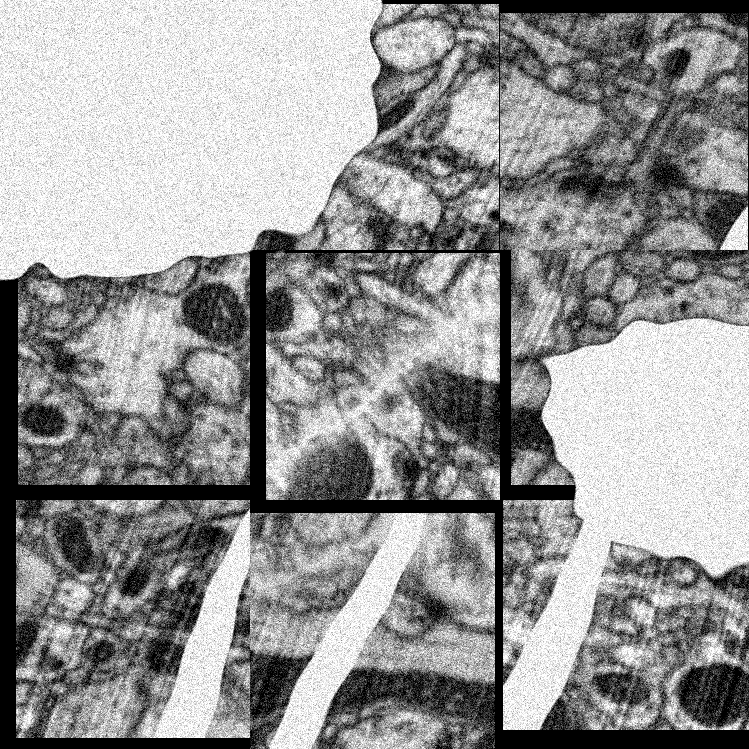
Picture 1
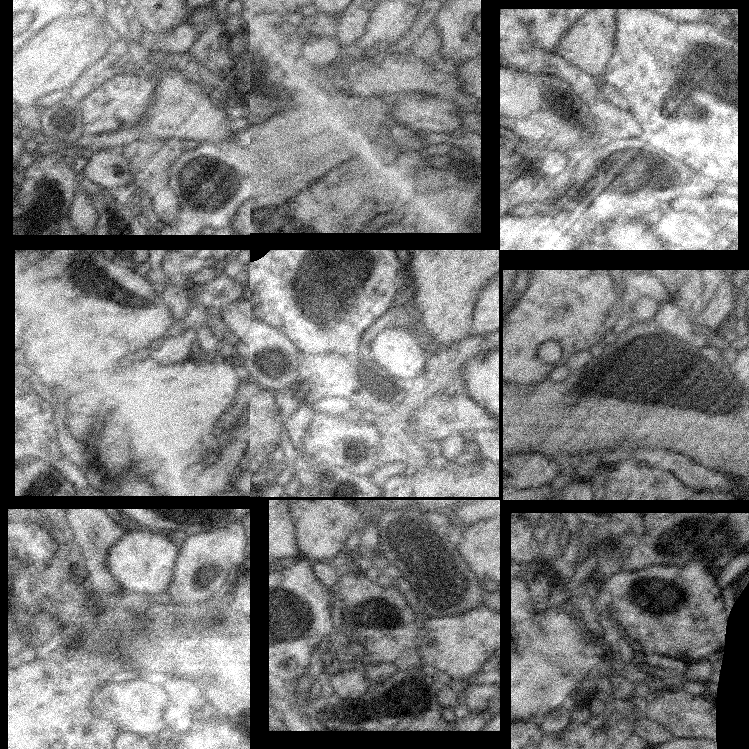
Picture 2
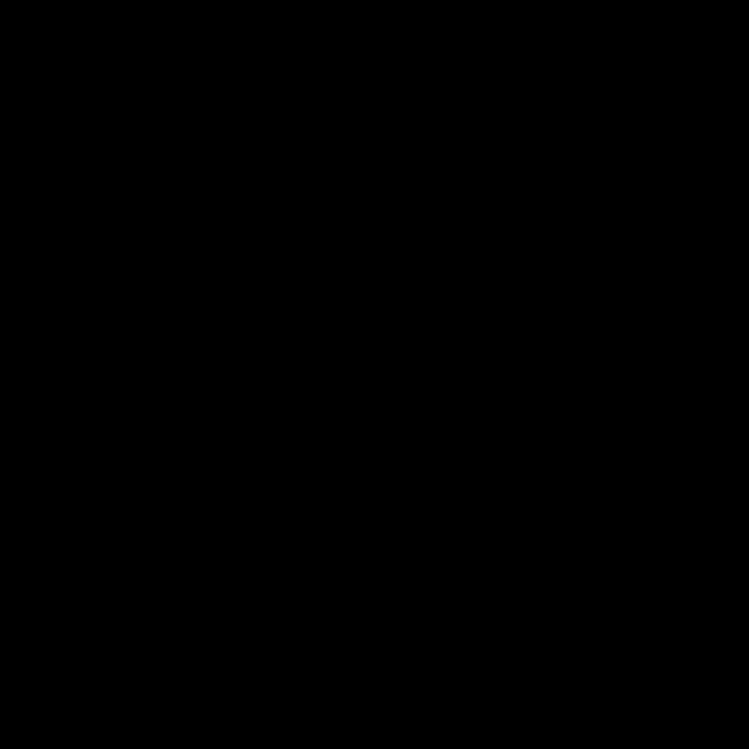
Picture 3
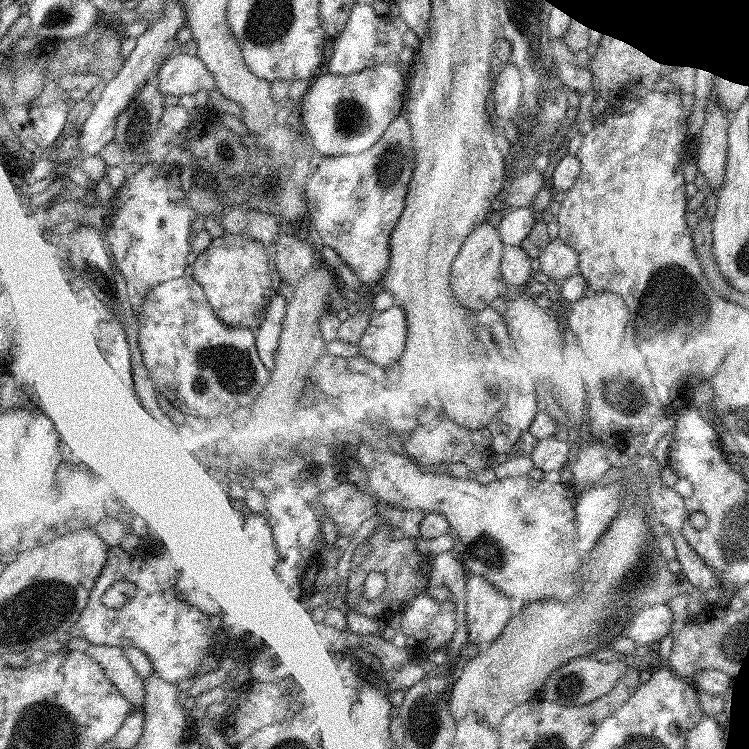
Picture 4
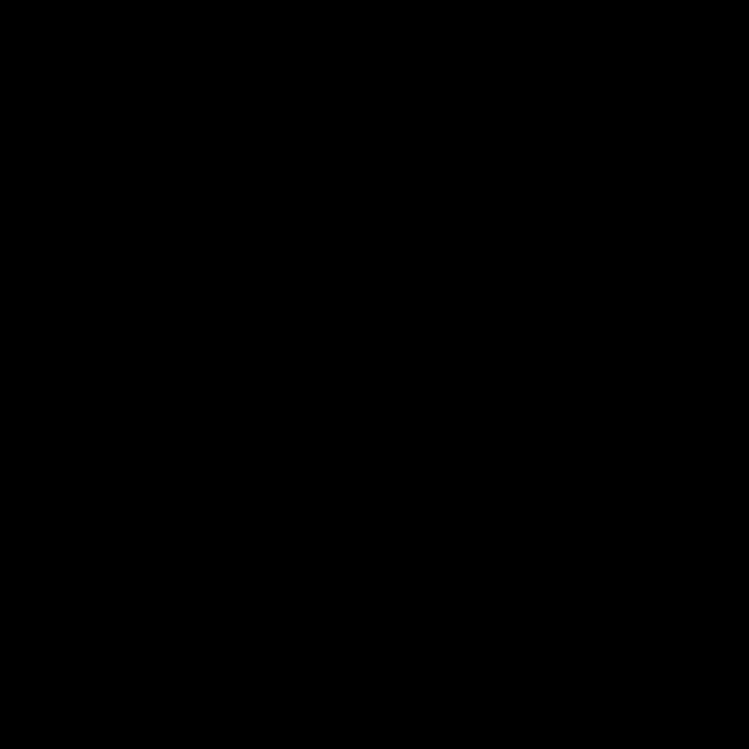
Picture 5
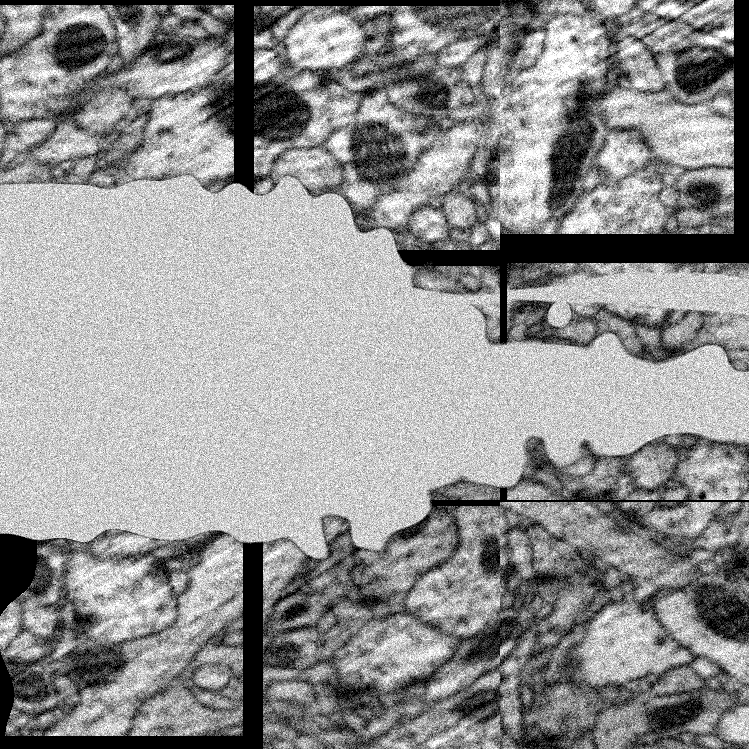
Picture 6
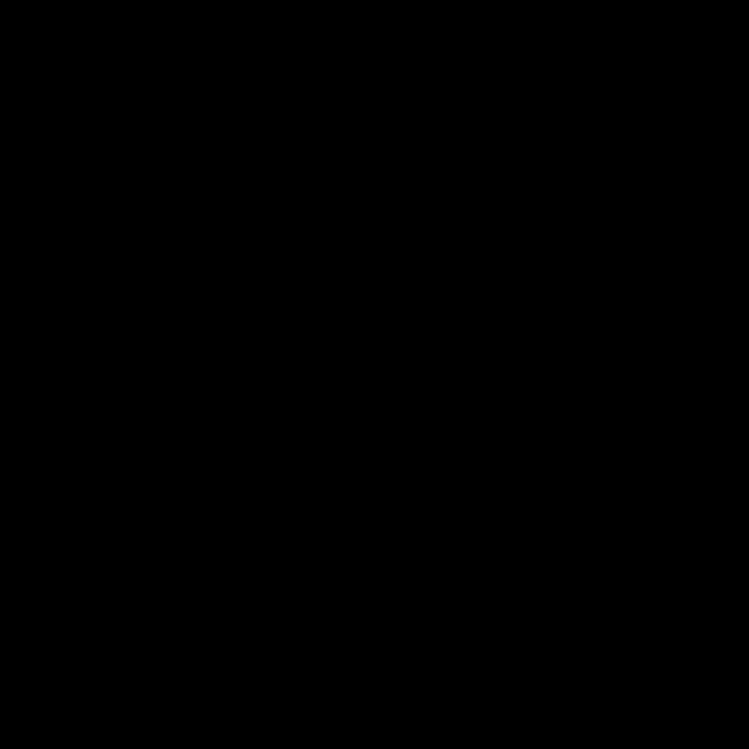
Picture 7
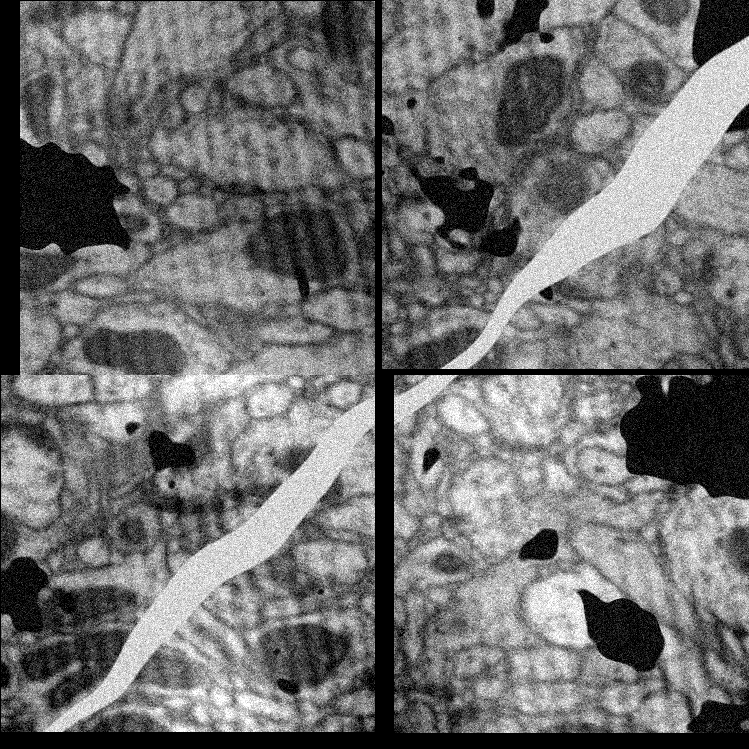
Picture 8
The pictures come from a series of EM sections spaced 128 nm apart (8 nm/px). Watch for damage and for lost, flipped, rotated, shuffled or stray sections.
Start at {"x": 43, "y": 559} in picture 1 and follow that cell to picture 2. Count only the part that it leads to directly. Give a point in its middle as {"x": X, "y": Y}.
{"x": 150, "y": 169}

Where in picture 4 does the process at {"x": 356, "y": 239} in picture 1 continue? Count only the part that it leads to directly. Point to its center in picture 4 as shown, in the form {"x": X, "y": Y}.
{"x": 155, "y": 622}

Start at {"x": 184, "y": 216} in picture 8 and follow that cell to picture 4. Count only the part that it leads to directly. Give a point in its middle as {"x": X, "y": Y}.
{"x": 515, "y": 267}

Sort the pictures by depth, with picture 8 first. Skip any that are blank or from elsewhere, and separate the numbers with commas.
8, 6, 4, 2, 1

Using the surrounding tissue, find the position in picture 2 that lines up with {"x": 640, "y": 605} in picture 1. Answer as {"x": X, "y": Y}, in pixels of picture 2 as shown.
{"x": 350, "y": 698}

